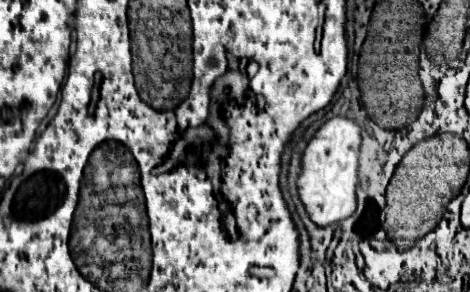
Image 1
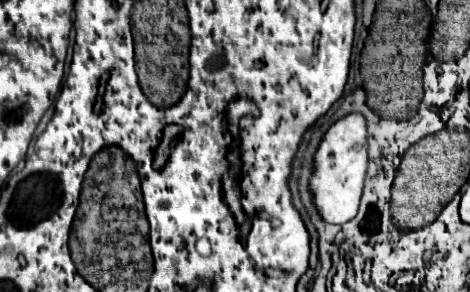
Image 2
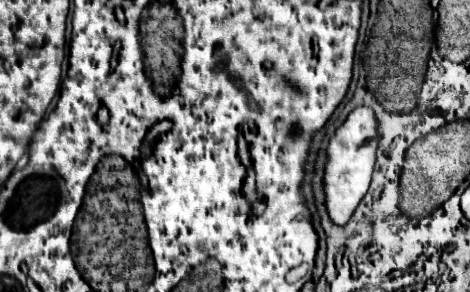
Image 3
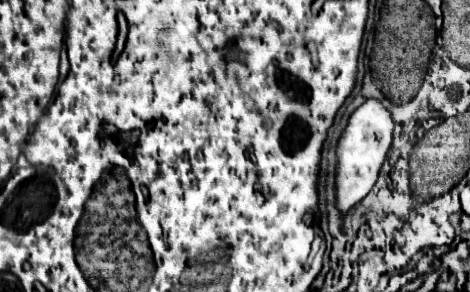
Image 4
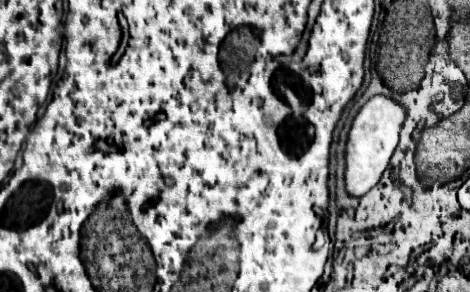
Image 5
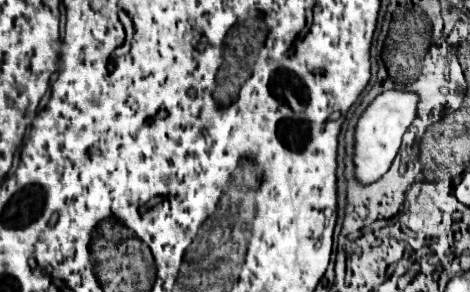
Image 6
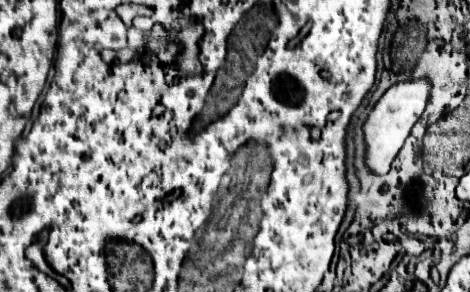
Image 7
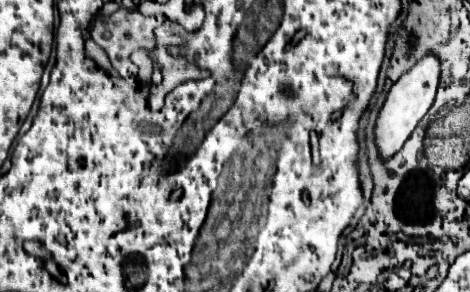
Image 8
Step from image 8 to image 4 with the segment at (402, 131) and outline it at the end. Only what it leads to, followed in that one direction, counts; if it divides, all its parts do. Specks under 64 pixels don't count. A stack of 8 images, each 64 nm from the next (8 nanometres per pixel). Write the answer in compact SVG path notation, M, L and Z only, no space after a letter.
M366 100L348 120L348 128L338 144L338 170L336 170L336 190L338 190L338 208L340 212L350 210L358 204L376 184L380 168L388 158L392 146L394 118L392 112L382 106L380 100Z

